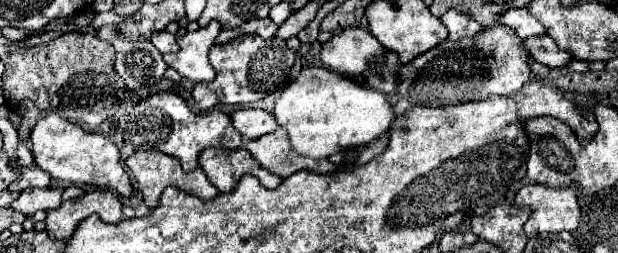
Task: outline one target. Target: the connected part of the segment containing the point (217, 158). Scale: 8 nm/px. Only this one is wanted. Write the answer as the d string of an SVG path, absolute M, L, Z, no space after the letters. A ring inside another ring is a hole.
M207 148L199 156L199 166L205 170L207 178L217 186L219 192L231 192L243 174L253 174L265 188L277 188L281 184L281 178L259 166L245 148Z

